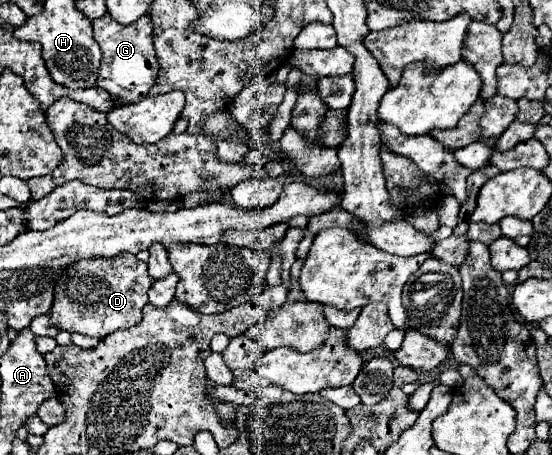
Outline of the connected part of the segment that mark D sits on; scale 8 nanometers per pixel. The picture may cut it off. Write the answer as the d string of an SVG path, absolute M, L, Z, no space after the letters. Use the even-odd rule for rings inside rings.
M120 254L114 258L84 258L66 266L54 286L54 304L50 308L50 322L68 332L104 338L112 332L126 330L142 320L142 308L148 304L148 290L152 286L146 264L134 254Z

